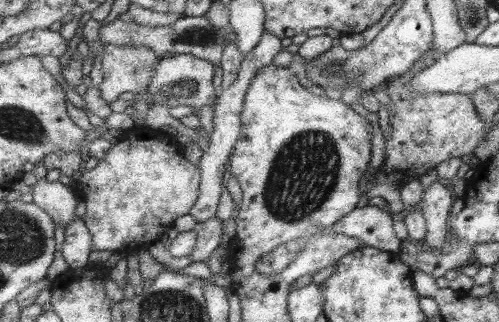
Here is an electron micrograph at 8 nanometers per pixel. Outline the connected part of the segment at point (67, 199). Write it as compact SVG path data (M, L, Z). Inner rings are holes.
M45 177L35 181L31 187L31 201L39 205L43 211L47 211L55 223L61 223L63 227L73 221L75 213L75 199L71 187L61 185L59 181L47 181Z

